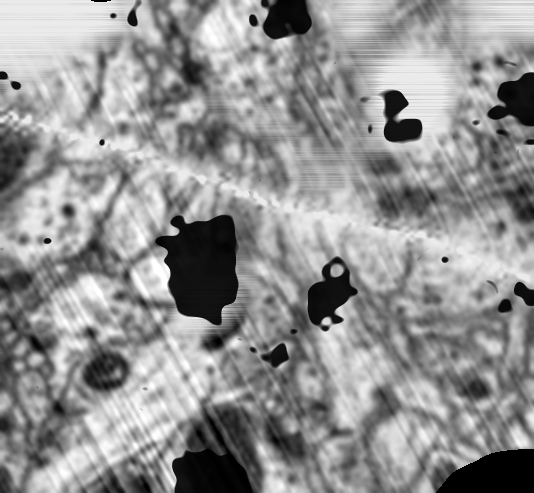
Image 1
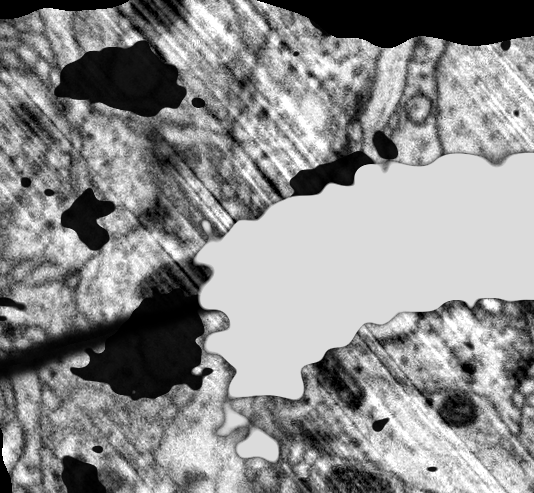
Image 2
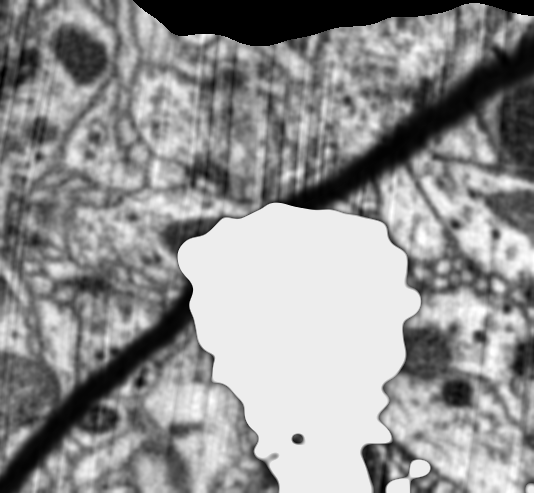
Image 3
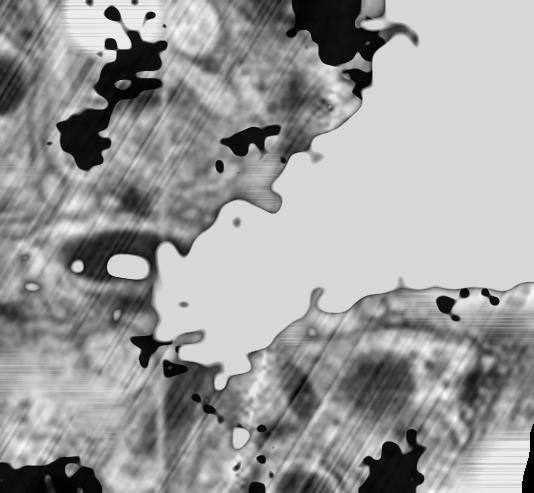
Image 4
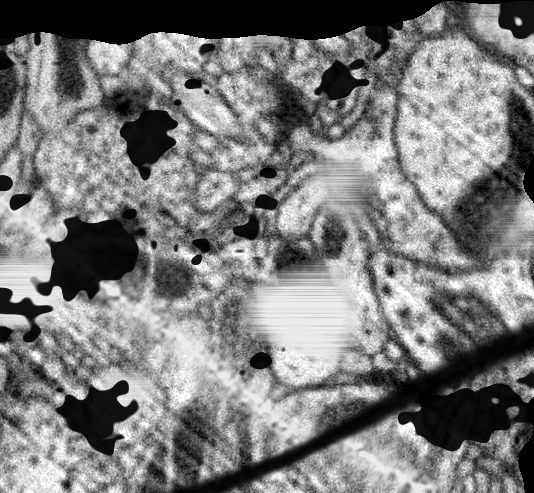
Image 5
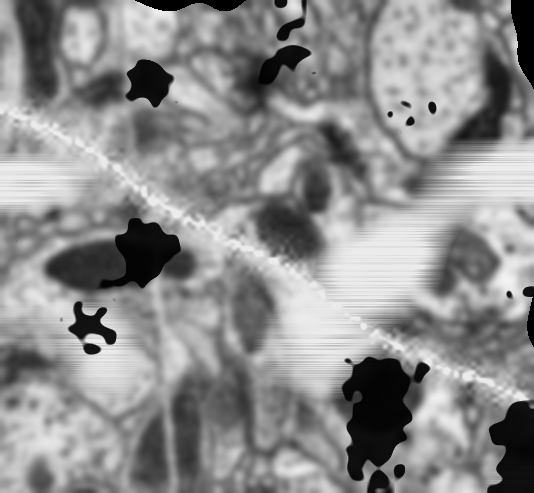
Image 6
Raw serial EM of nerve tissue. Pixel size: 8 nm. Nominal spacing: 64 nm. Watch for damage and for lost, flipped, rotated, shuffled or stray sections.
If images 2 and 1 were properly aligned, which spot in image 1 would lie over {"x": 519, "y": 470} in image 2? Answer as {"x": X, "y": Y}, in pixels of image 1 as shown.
{"x": 58, "y": 438}

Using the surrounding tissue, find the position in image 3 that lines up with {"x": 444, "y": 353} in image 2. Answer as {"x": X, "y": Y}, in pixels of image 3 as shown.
{"x": 446, "y": 329}

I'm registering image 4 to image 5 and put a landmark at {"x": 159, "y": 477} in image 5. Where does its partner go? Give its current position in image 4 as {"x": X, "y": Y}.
{"x": 148, "y": 434}

